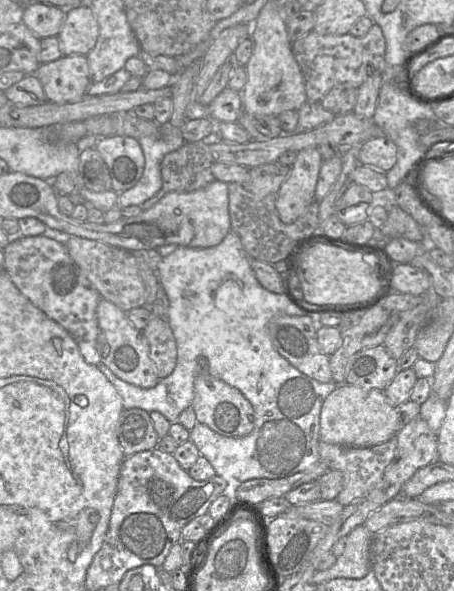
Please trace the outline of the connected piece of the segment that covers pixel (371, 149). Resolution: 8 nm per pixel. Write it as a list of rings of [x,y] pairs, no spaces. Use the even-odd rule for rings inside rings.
[[[386,135],[373,137],[358,147],[358,163],[388,172],[397,162],[397,147]]]

